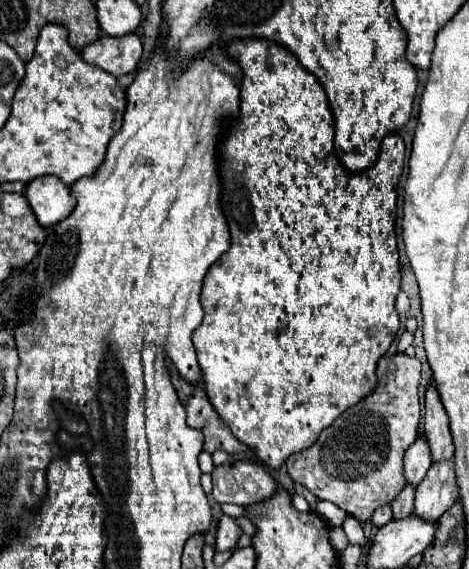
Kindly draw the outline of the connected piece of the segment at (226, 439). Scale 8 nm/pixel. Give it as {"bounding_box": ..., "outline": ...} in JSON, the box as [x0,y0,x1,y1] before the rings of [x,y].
{"bounding_box":[171,371,247,455],"outline":[[[171,371],[171,379],[173,379],[173,385],[181,399],[181,405],[185,405],[187,425],[199,427],[205,435],[205,445],[203,445],[205,451],[213,453],[215,449],[223,449],[229,455],[239,455],[239,453],[247,451],[247,447],[243,443],[239,443],[233,437],[233,433],[225,427],[225,423],[219,419],[219,415],[207,401],[203,387],[185,383],[177,371]]]}

